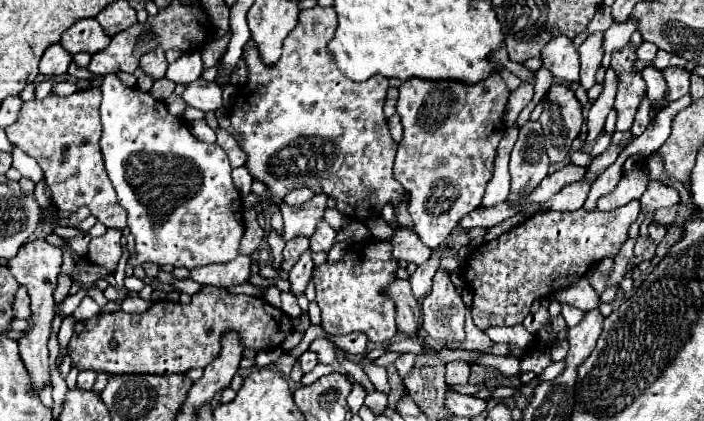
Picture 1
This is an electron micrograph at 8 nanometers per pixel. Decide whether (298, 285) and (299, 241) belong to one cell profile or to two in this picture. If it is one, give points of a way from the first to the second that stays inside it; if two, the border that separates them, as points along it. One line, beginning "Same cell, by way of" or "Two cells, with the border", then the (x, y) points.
Two cells, with the border (289, 273), (290, 270), (294, 267), (294, 264), (296, 264), (296, 262), (298, 262), (298, 260), (300, 259), (300, 256), (310, 247)

